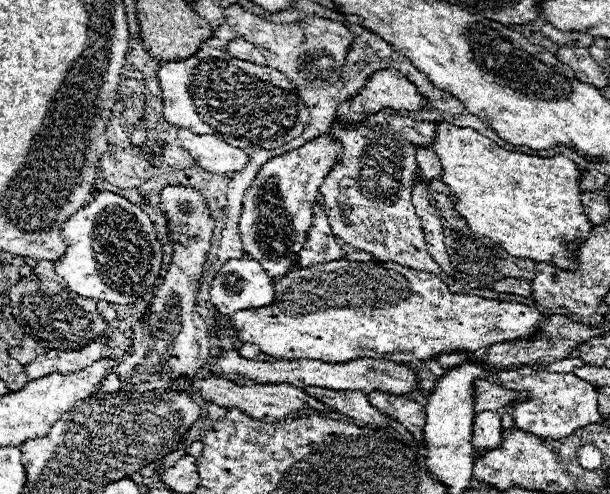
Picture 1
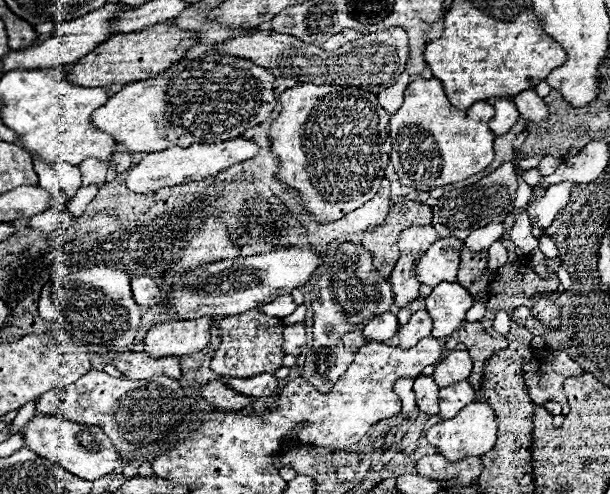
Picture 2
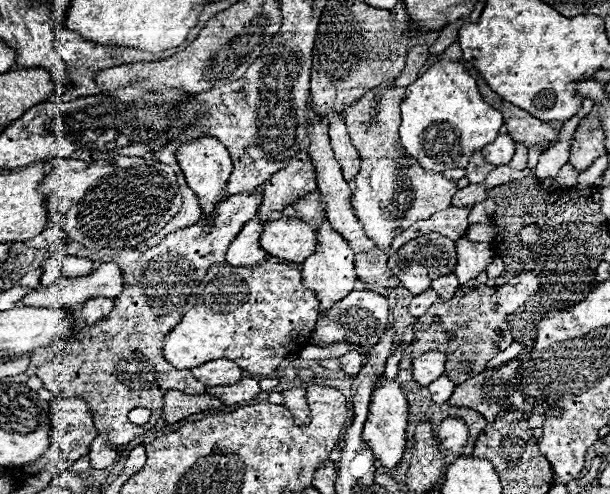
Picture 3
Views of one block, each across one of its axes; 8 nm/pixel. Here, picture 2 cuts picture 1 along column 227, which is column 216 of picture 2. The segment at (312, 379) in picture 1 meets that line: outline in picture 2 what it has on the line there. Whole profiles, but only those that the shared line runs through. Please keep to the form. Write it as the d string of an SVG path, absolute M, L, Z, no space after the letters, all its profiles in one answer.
M244 312L240 316L226 316L220 320L222 330L222 342L216 350L210 368L220 376L230 378L250 378L262 372L276 372L282 366L282 330L284 320L266 316L264 312Z

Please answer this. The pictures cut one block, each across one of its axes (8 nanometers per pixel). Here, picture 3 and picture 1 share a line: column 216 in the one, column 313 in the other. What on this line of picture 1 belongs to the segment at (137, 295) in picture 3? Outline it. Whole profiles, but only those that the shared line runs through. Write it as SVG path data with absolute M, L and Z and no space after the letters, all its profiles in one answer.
M320 206L312 208L312 224L308 228L308 238L304 242L304 248L300 250L298 264L300 266L312 266L318 262L328 260L342 260L344 250L336 242L336 236L332 234L332 228L328 224L328 218L320 210Z

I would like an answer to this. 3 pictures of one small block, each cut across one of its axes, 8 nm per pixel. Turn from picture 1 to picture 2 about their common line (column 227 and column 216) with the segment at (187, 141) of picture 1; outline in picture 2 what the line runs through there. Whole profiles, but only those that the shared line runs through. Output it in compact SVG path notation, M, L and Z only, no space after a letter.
M236 136L232 140L216 142L216 144L192 144L188 148L174 146L174 148L166 148L160 152L150 152L128 172L126 186L136 194L146 194L146 192L156 192L166 186L198 182L198 180L214 176L220 170L226 170L238 162L254 158L258 154L258 150L260 150L260 146L254 140L246 140L244 136Z

